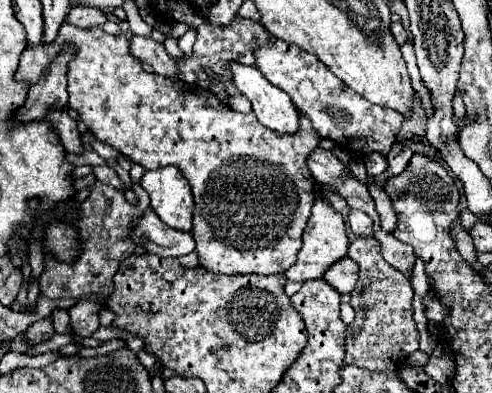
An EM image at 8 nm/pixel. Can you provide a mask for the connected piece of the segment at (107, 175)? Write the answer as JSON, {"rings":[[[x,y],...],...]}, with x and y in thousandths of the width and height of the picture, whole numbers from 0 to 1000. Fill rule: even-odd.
{"rings":[[[187,425],[187,435],[191,435],[191,445],[195,445],[195,455],[199,461],[207,461],[207,466],[220,466],[220,471],[228,471],[228,476],[240,476],[240,481],[248,481],[248,466],[244,466],[244,455],[240,455],[240,445],[236,445],[236,435],[232,430],[203,430],[203,425]]]}

